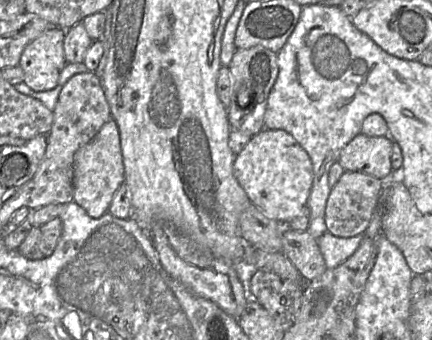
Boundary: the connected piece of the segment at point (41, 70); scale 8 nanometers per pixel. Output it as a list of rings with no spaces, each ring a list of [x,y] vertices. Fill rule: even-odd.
[[[54,27],[31,41],[24,49],[19,66],[24,71],[25,84],[33,91],[43,92],[54,89],[62,69],[67,64],[64,53],[65,29]]]

